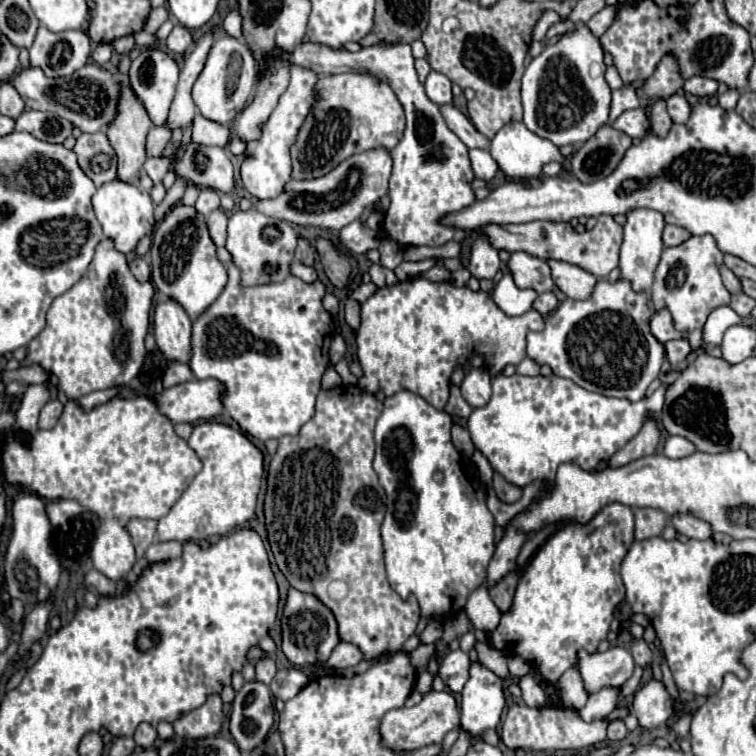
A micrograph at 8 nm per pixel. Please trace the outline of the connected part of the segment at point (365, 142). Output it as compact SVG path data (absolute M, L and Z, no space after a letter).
M338 74L318 80L322 100L302 126L298 144L294 144L294 170L296 180L310 180L328 174L342 160L352 154L382 148L394 150L404 134L404 108L394 90L366 74Z

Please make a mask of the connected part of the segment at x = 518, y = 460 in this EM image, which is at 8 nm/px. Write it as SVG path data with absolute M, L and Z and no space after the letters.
M498 374L492 380L492 400L472 410L468 432L490 466L512 484L526 486L532 480L552 482L562 462L574 462L584 470L594 470L618 448L624 448L640 432L646 416L662 410L668 386L662 384L650 398L628 402L586 392L572 380L558 376L528 378Z

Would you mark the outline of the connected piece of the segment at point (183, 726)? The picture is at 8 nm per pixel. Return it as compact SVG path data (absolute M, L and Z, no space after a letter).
M210 696L202 708L192 710L184 718L174 722L174 732L180 738L206 738L206 736L216 736L222 726L222 700L220 696Z

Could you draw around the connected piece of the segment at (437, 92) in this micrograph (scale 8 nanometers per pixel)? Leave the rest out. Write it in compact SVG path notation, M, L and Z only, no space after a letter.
M432 70L430 76L428 76L426 82L424 82L424 88L426 88L426 94L428 94L428 98L430 98L432 102L436 102L436 104L440 104L440 106L452 102L450 80L448 80L444 74Z

